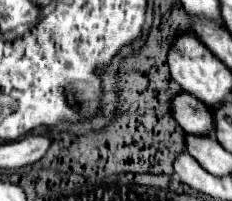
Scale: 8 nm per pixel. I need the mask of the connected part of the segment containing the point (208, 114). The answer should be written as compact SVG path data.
M180 94L172 102L174 118L186 134L194 136L212 136L214 132L214 114L210 106L200 102L192 94Z

